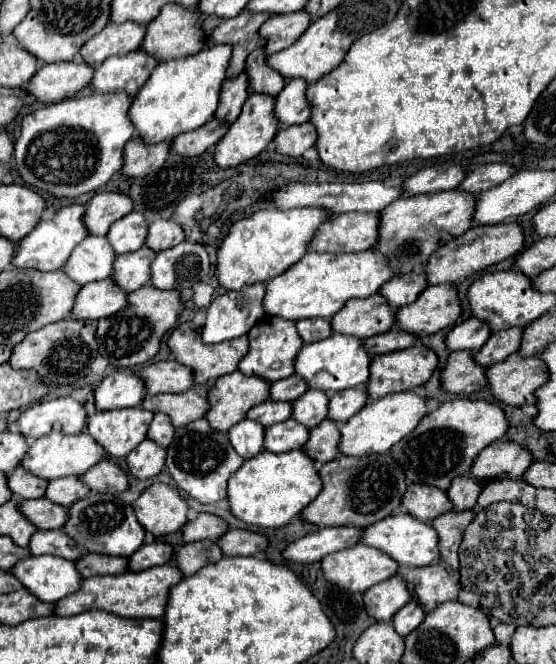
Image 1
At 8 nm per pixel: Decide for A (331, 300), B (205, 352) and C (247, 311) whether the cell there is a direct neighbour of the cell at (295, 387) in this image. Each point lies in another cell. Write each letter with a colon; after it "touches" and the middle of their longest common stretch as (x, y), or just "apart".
A: apart
B: apart
C: apart

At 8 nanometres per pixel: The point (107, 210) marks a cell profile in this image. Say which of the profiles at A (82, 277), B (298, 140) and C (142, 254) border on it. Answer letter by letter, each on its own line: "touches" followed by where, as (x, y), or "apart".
A: touches (97, 235)
B: apart
C: apart

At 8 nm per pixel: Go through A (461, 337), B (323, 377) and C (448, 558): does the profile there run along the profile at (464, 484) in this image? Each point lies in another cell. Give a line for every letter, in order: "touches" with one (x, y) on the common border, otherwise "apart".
A: apart
B: apart
C: touches (464, 509)

